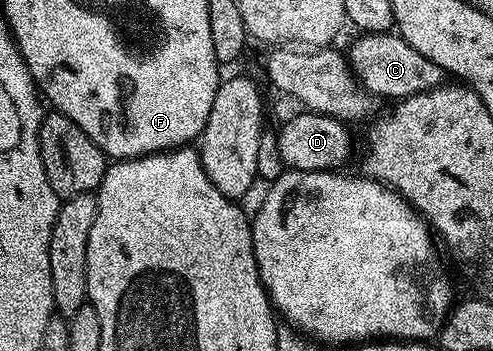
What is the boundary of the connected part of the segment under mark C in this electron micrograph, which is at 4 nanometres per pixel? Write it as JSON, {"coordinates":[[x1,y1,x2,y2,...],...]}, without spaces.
{"coordinates":[[386,33,383,35,362,34,361,39,353,43,353,48,347,51,347,60,357,78,357,82,374,97,386,95,389,101,400,101,406,99,409,95,418,95,420,91,429,91,433,87,442,86,443,72,439,65,435,65,423,53,419,53,408,43,406,39,401,38,396,33]]}

